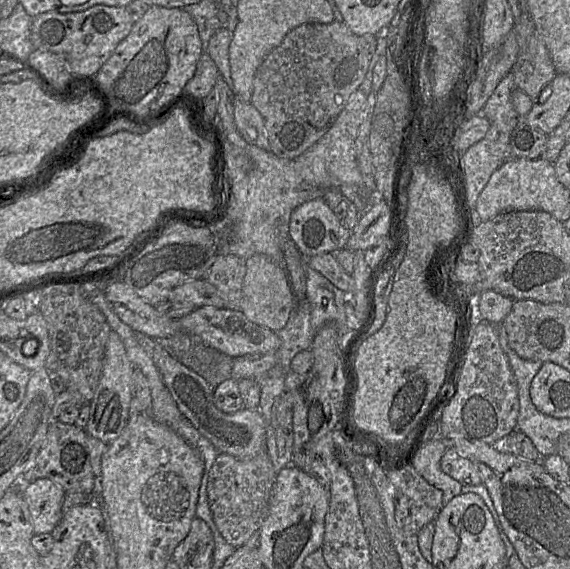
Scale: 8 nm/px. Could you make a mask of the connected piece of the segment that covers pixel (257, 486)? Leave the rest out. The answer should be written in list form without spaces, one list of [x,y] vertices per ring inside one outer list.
[[[267,450],[243,459],[218,454],[208,474],[207,495],[214,524],[231,546],[237,548],[245,545],[253,533],[261,528],[268,513],[276,475]]]

